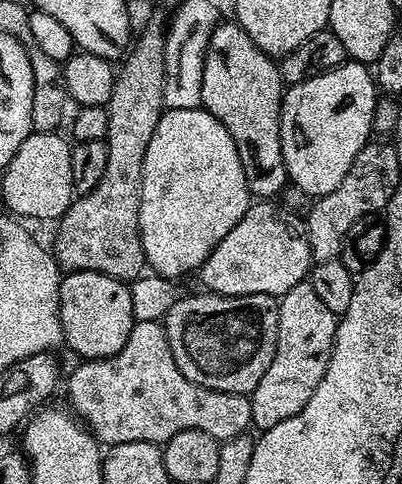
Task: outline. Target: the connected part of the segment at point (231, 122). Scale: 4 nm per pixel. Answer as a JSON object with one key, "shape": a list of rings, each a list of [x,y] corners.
{"shape":[[[234,21],[220,22],[212,29],[207,45],[207,55],[204,57],[204,73],[201,77],[202,106],[225,129],[229,129],[229,137],[237,145],[237,153],[241,157],[241,165],[245,169],[247,189],[259,201],[268,201],[280,194],[288,186],[289,180],[285,169],[285,157],[281,153],[281,125],[279,114],[283,104],[285,84],[279,76],[279,64],[257,45],[239,28]]]}

